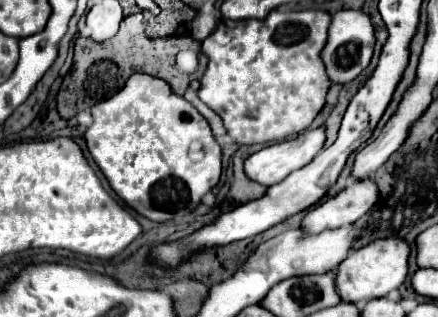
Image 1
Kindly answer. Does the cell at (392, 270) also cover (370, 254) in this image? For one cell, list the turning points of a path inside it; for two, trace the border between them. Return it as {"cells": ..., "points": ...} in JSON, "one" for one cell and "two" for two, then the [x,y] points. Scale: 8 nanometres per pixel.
{"cells":"one","points":[[385,269]]}

